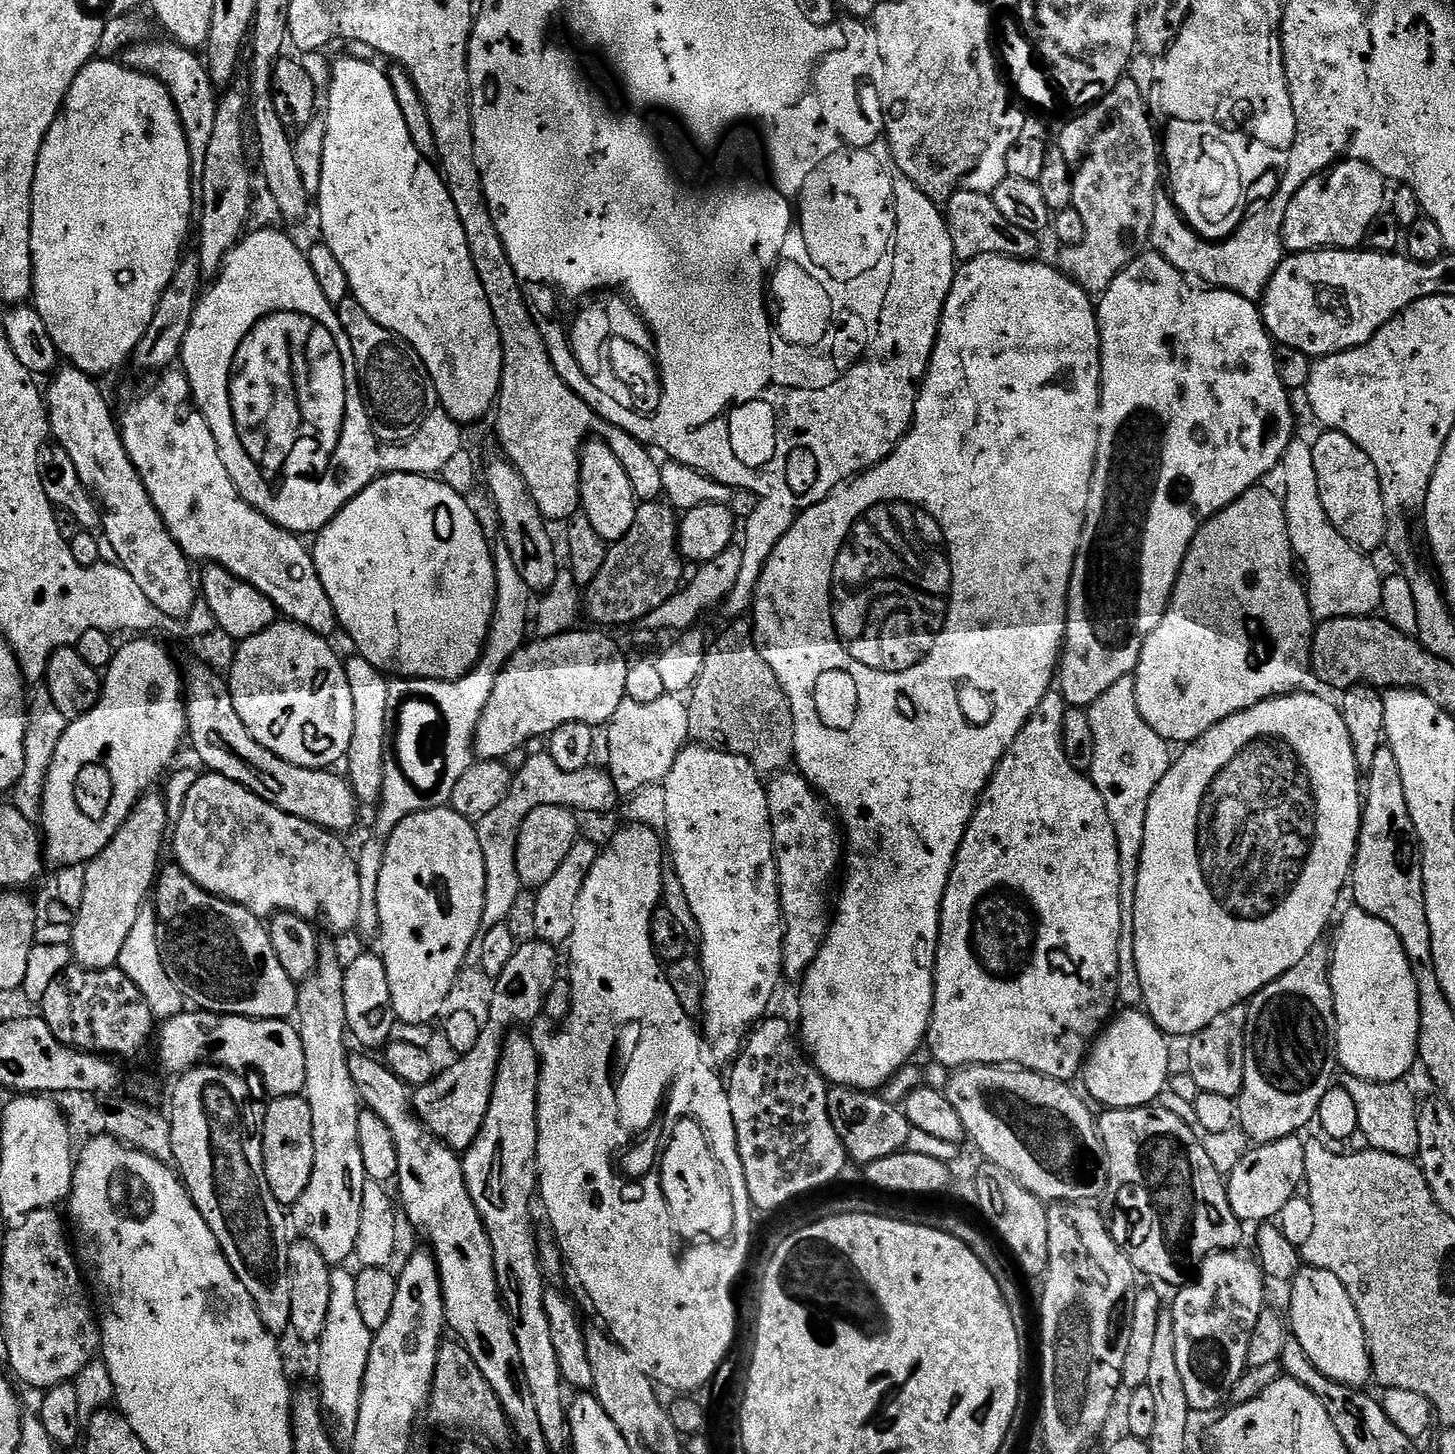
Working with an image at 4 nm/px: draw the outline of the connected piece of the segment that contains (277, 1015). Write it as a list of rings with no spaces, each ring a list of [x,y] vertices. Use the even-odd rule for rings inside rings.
[[[167,866],[159,869],[154,885],[154,905],[157,916],[157,944],[160,947],[162,966],[165,967],[166,974],[170,981],[177,987],[177,990],[189,1001],[196,1000],[195,1007],[205,1012],[219,1012],[221,1016],[249,1016],[252,1020],[288,1020],[295,1013],[296,997],[298,995],[297,981],[292,979],[286,970],[282,970],[282,962],[276,953],[276,947],[272,944],[272,937],[265,921],[261,917],[254,915],[250,910],[246,910],[241,904],[235,904],[229,900],[224,900],[220,896],[210,894],[204,888],[198,887],[188,875],[178,866]]]

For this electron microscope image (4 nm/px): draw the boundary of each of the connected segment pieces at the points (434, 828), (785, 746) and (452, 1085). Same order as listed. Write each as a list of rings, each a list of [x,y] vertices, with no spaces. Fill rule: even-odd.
[[[432,806],[436,808],[428,808],[418,810],[414,814],[410,814],[404,820],[398,822],[391,835],[387,837],[384,846],[384,861],[382,862],[382,874],[378,874],[378,918],[380,926],[378,929],[378,937],[380,936],[380,949],[378,955],[386,966],[386,978],[390,982],[390,998],[392,999],[392,1014],[397,1021],[400,1020],[404,1024],[428,1024],[432,1019],[437,1019],[442,1010],[442,1002],[444,1002],[455,985],[457,976],[462,968],[465,967],[464,959],[468,956],[468,951],[473,951],[474,945],[477,943],[478,935],[481,933],[480,923],[482,922],[482,914],[484,913],[484,895],[486,894],[486,868],[484,859],[482,858],[482,846],[478,846],[478,838],[476,837],[476,829],[473,821],[466,820],[450,806]]]
[[[732,628],[707,645],[705,665],[688,698],[688,734],[699,747],[729,752],[745,760],[757,774],[776,774],[793,763],[788,700],[774,674],[761,662],[747,631]]]
[[[530,940],[519,943],[514,957],[506,962],[500,976],[491,985],[492,1001],[489,1016],[483,1021],[477,1045],[469,1053],[453,1059],[448,1069],[441,1071],[428,1084],[415,1089],[414,1115],[433,1136],[457,1154],[464,1154],[476,1141],[480,1127],[490,1106],[492,1087],[496,1081],[496,1067],[504,1048],[504,1037],[519,1029],[520,1024],[541,1019],[545,1000],[559,977],[558,959],[552,945],[544,941]]]

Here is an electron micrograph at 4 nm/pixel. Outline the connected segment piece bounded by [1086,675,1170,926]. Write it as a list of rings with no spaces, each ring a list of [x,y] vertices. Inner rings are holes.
[[[1131,675],[1122,677],[1106,694],[1100,695],[1087,709],[1088,732],[1092,735],[1092,777],[1090,783],[1104,803],[1104,813],[1116,834],[1116,849],[1120,852],[1120,909],[1122,922],[1131,925],[1136,867],[1144,841],[1146,810],[1158,782],[1167,774],[1170,756],[1147,731],[1141,730],[1140,711],[1136,709],[1136,681]]]

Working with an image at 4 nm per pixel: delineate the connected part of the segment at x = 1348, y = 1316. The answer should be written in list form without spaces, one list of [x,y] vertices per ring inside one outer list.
[[[1305,1267],[1291,1280],[1292,1293],[1288,1296],[1288,1312],[1286,1320],[1290,1325],[1290,1336],[1298,1347],[1304,1351],[1304,1356],[1313,1364],[1315,1371],[1330,1378],[1339,1384],[1347,1384],[1349,1388],[1363,1389],[1367,1380],[1373,1379],[1372,1359],[1368,1356],[1368,1343],[1364,1337],[1360,1319],[1354,1310],[1354,1304],[1350,1302],[1350,1296],[1346,1294],[1344,1287],[1334,1274],[1330,1274],[1321,1268]]]

